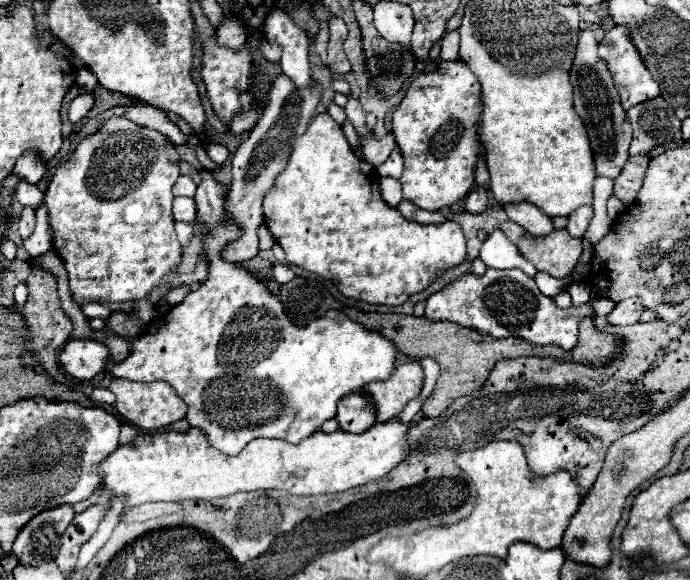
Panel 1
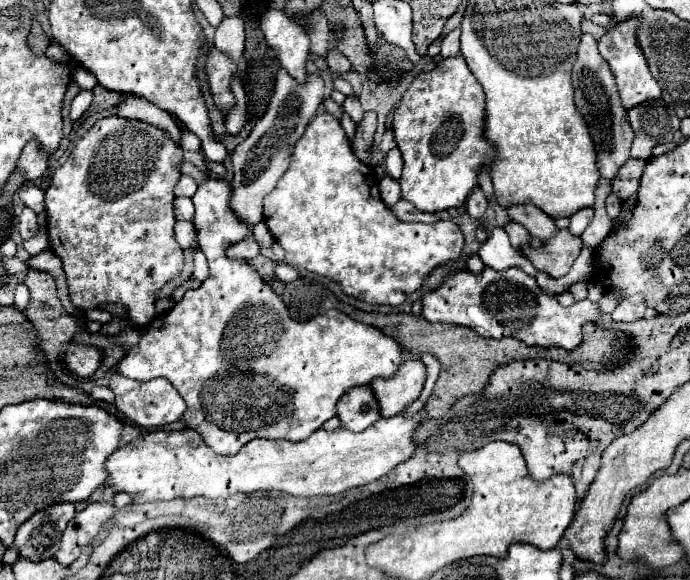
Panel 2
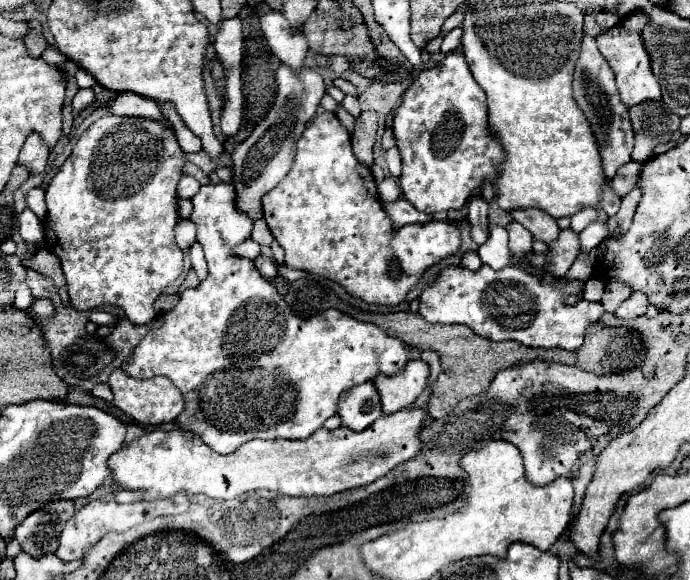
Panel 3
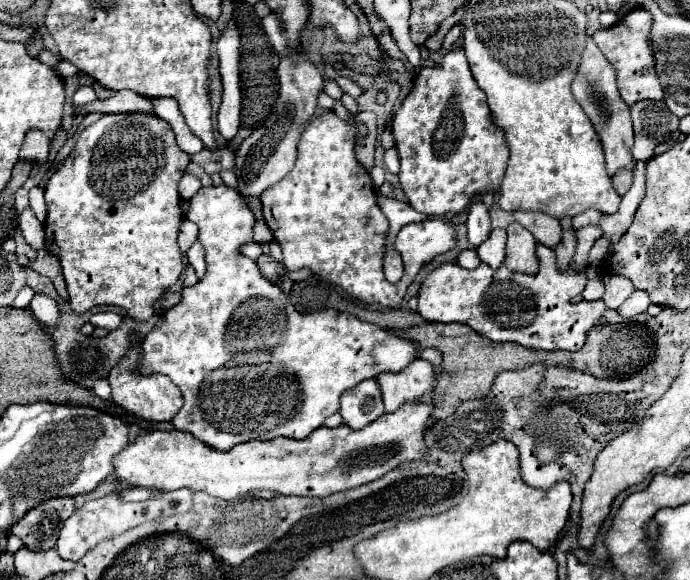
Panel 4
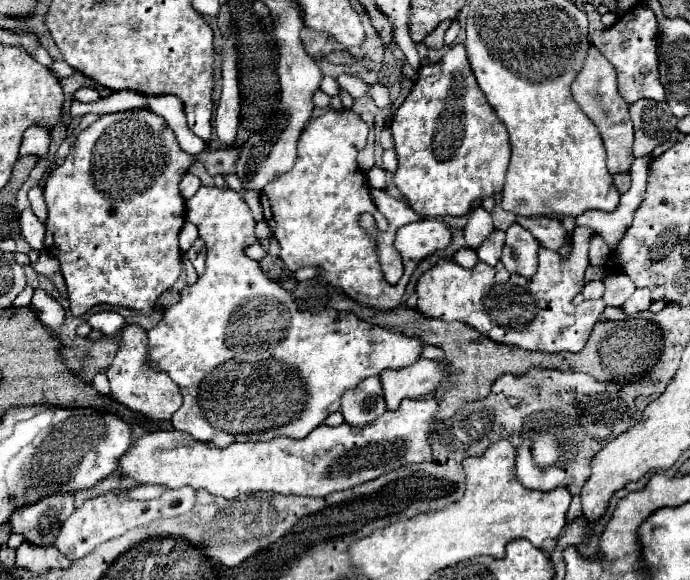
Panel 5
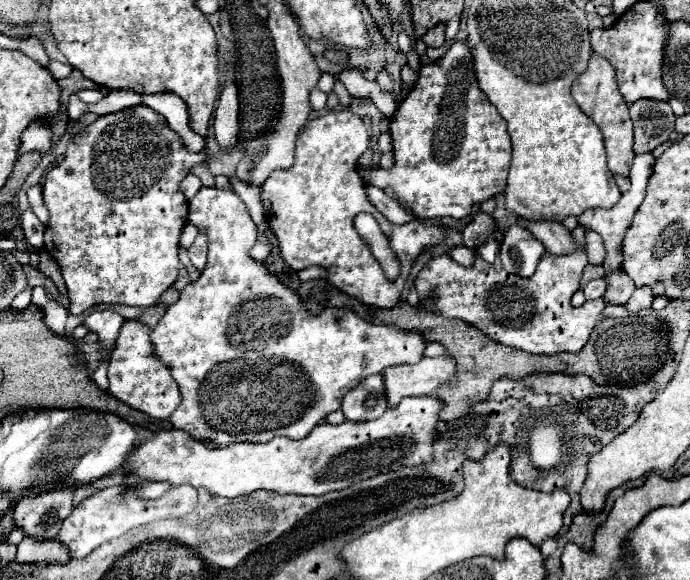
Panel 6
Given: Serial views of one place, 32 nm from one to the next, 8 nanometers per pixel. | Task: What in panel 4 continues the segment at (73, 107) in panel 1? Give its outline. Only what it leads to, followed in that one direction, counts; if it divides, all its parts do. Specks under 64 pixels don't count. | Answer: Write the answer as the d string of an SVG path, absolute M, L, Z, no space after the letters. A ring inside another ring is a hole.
M82 86L82 88L78 88L78 92L74 94L72 100L74 100L74 106L84 106L84 104L96 100L96 92L90 86Z

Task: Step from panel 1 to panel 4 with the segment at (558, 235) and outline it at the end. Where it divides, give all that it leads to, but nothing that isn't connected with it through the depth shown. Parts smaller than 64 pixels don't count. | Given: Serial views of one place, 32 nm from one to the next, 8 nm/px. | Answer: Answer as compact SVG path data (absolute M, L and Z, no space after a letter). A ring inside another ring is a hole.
M564 230L564 238L554 248L554 254L556 254L556 262L558 262L558 270L560 272L564 272L570 266L574 252L576 252L576 232L574 230Z

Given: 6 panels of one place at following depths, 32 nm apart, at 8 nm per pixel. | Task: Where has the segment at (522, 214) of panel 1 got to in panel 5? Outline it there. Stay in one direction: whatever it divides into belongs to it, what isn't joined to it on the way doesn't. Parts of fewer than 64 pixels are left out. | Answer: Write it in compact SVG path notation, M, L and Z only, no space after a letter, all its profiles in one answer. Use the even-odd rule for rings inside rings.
M518 214L516 222L520 222L520 226L530 230L534 234L534 238L542 246L546 246L548 250L558 252L566 244L566 230L562 228L562 224L558 220L538 218L538 216L520 216Z

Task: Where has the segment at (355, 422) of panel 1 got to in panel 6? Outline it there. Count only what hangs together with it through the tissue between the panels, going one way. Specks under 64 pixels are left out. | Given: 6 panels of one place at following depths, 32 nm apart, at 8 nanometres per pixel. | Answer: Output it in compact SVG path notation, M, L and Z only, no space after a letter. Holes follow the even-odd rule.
M382 374L368 376L362 380L352 392L348 392L342 400L342 412L350 422L376 420L388 408L384 396L384 380Z

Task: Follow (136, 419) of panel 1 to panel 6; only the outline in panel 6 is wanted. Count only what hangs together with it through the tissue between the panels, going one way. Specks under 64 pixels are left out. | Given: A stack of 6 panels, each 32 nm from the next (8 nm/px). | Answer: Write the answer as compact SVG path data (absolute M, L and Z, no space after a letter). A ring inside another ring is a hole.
M126 320L116 340L116 348L112 352L112 360L108 366L110 392L120 402L148 414L150 418L168 420L172 412L180 406L180 392L176 380L172 380L170 376L170 370L152 354L154 346L150 342L150 328L140 322Z

